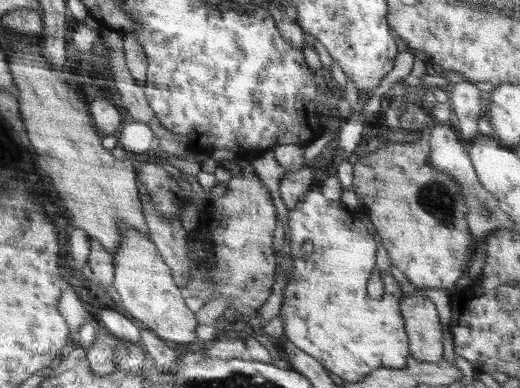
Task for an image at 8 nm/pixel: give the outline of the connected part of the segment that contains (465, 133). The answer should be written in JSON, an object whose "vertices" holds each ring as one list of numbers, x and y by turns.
{"vertices":[[461,81,452,88,448,96,453,120,462,132,462,140,466,140,466,146,469,147,480,135,477,126,484,115,481,106,484,95,473,83]]}

